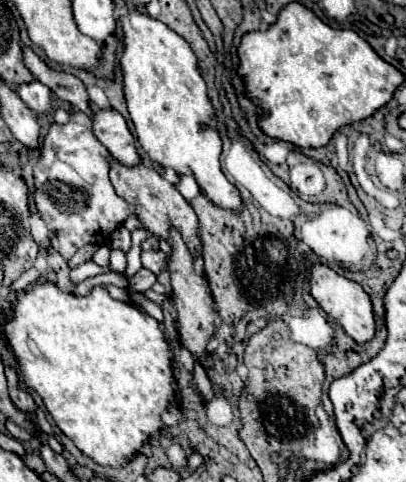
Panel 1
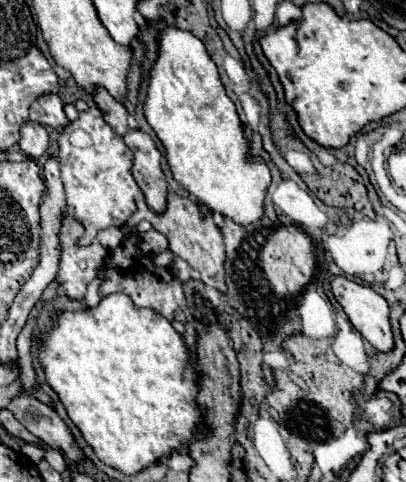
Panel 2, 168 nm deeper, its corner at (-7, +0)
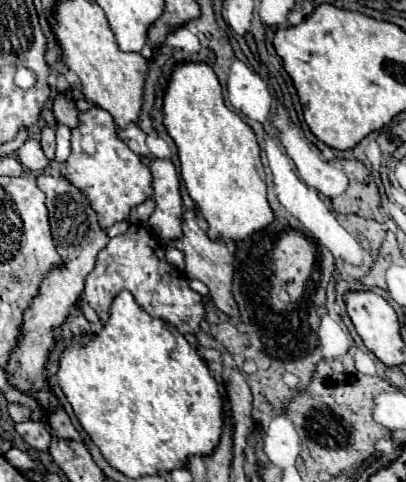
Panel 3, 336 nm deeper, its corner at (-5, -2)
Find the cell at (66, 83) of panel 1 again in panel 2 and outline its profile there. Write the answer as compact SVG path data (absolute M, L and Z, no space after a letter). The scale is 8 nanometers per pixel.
M102 87L96 89L94 101L96 101L96 105L100 107L100 111L104 113L104 121L106 121L118 135L126 135L126 131L128 131L130 127L128 127L128 121L126 121L128 111L124 109L124 105L122 105L122 103L116 103L114 97L112 97L106 89L102 89Z

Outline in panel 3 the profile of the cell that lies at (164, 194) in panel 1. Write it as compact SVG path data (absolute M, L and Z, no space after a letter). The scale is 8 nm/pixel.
M202 217L200 219L184 219L182 221L182 231L184 231L182 237L172 239L166 245L174 247L174 249L180 249L184 253L184 259L186 259L184 275L188 279L200 279L202 283L206 283L206 287L210 289L214 305L220 311L224 311L226 315L236 317L238 315L238 305L236 305L236 301L232 297L232 275L234 275L234 263L232 261L234 261L234 257L232 257L232 253L226 249L226 245L222 241L208 239L202 225L206 225L206 221Z

